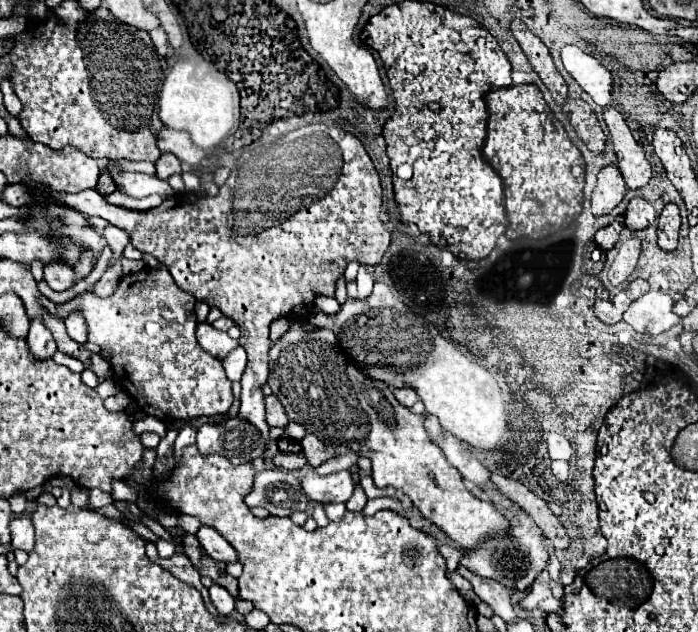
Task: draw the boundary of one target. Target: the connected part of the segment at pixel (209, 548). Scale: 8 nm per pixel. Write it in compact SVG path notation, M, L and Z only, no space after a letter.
M207 525L199 527L197 539L199 539L199 543L203 545L203 549L207 551L207 555L213 557L215 561L223 561L223 563L233 563L233 561L237 561L235 549L233 549L215 529L211 529L211 527L207 527Z

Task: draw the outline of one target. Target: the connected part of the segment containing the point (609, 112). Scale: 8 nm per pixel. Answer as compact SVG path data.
M613 107L603 109L603 119L609 127L613 151L617 155L617 167L627 183L627 189L639 189L651 179L651 165L645 159L645 151L633 139L625 119Z

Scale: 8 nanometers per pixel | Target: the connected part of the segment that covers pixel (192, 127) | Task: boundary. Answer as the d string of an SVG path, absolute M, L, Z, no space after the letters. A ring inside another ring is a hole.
M177 61L165 77L159 95L159 119L169 129L187 131L197 147L213 151L223 143L223 139L229 137L239 121L239 91L235 83L213 65Z

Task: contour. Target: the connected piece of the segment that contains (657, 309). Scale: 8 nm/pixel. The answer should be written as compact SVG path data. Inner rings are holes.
M649 291L629 305L623 321L627 321L639 333L657 335L677 325L681 317L673 313L673 299L667 297L667 293Z

